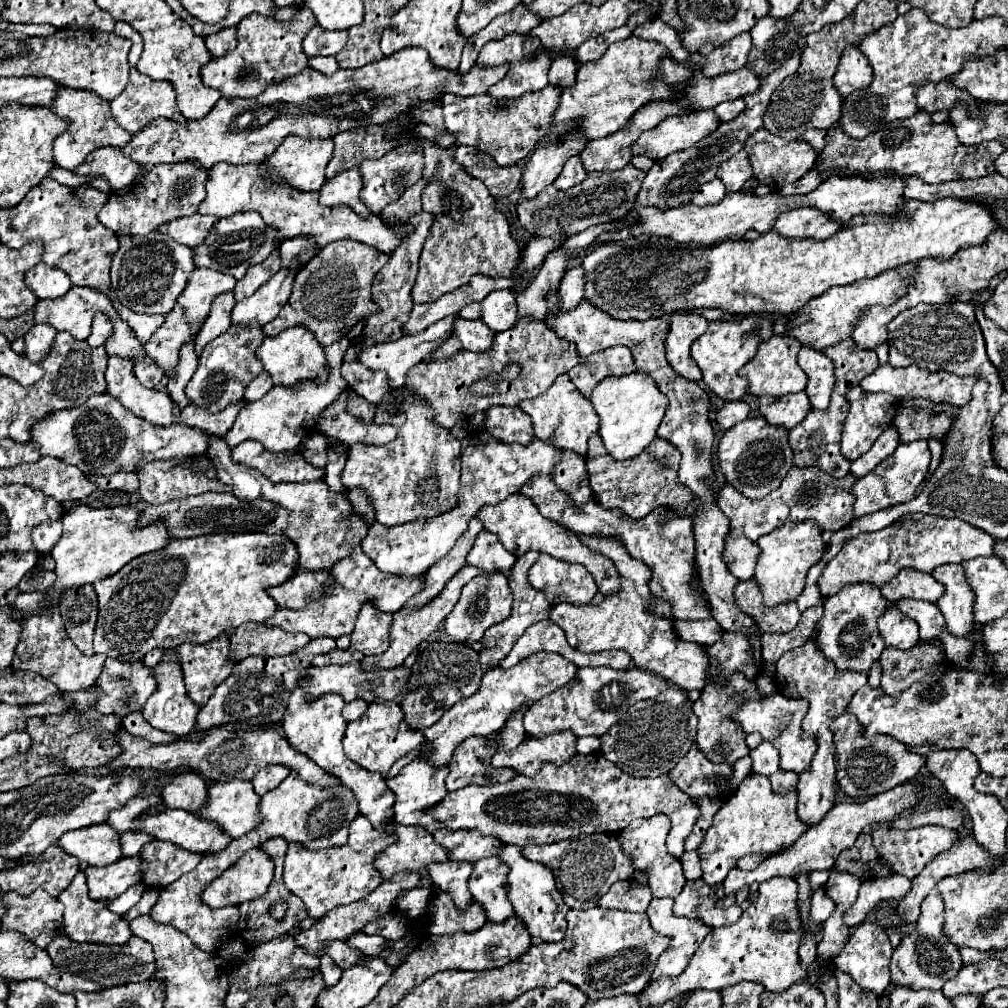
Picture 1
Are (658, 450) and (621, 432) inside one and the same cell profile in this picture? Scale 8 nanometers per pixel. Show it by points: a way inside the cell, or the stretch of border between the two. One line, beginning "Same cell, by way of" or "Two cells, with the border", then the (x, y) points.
Two cells, with the border (597, 432), (602, 437), (608, 454), (616, 460), (627, 460), (638, 456), (657, 437)

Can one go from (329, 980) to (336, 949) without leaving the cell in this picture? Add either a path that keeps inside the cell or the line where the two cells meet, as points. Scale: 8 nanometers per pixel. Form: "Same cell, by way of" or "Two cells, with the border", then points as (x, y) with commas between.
Two cells, with the border (323, 953), (326, 953), (328, 956), (330, 956), (330, 958), (334, 960), (334, 962), (340, 968), (342, 968), (343, 971)

